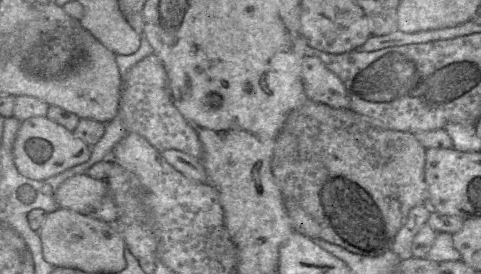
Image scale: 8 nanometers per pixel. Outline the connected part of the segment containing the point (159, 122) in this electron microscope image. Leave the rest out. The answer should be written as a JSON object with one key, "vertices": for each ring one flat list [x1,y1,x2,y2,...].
{"vertices":[[155,54,147,55,128,71,122,82,118,113,127,133,144,137,158,151,176,149,195,158,202,155,202,145,195,128,181,115,172,102,167,86,167,74]]}

